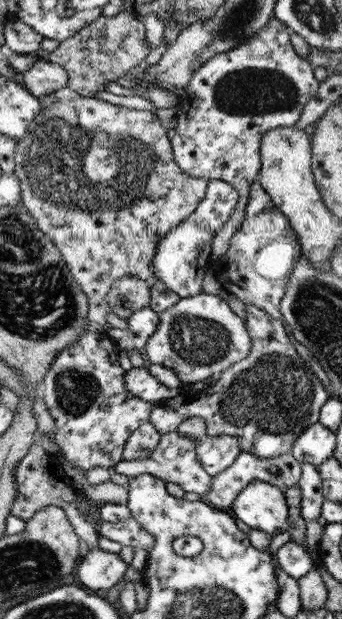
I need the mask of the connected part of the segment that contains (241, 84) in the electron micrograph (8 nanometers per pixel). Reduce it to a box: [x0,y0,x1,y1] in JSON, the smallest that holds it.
[170,16,320,262]

